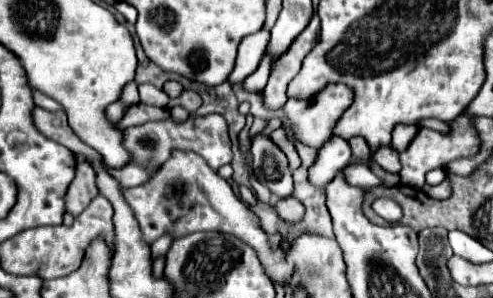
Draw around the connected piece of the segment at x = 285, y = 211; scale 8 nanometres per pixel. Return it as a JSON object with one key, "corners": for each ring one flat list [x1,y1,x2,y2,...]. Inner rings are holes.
{"corners":[[282,199,278,203,278,211,280,211,280,215,291,225,298,224,300,219,302,219,302,215,304,215,304,207,296,199]]}

